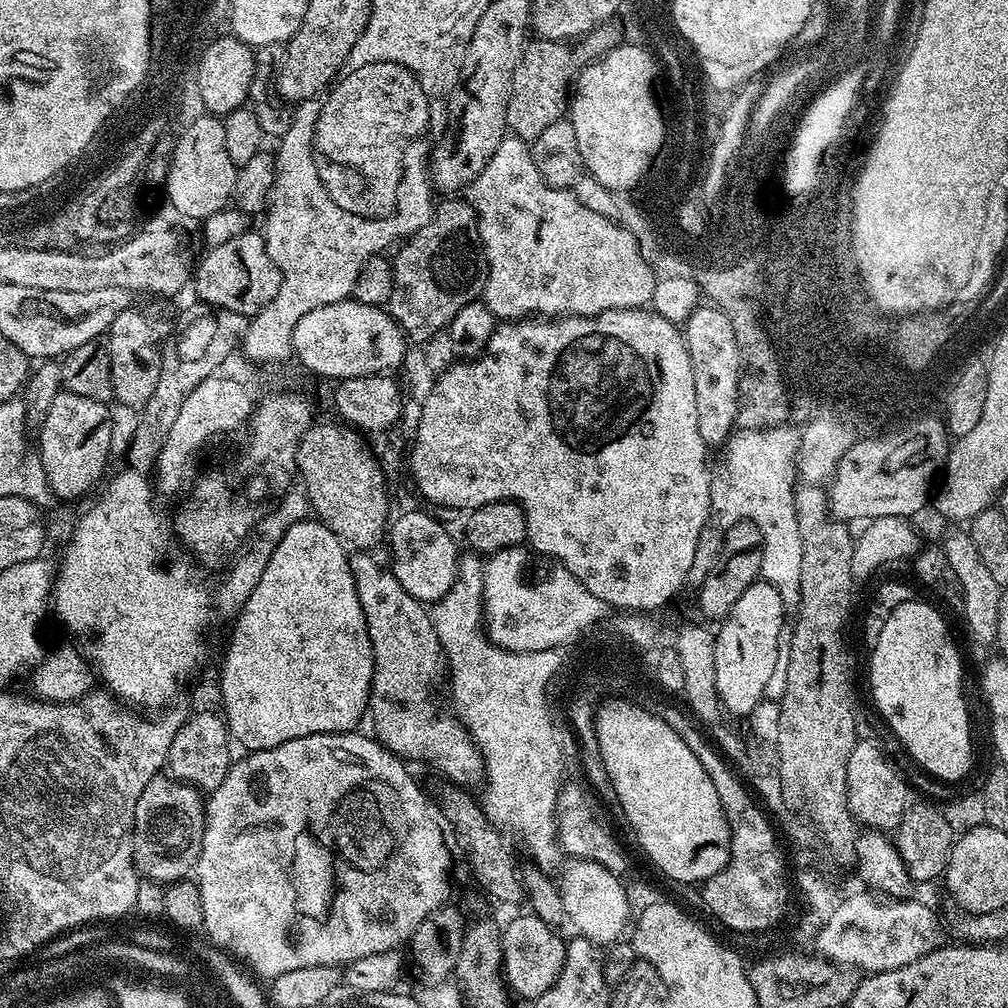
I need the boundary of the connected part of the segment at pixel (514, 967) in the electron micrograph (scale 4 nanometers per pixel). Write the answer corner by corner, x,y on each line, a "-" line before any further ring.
525,913
526,916
518,916
512,919
502,930
502,950
503,950
503,978
509,991
516,995
518,994
522,998
528,999
528,1002
533,1001
541,997
548,988
550,988
561,970
563,970
565,962
566,945
565,939
561,939
560,935
555,929
546,925
533,913

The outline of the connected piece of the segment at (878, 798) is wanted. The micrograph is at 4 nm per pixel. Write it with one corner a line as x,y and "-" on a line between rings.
864,738
857,739
854,750
850,750
850,763
846,766
846,798
857,825
885,834
897,828
910,807
907,782
896,773
883,750

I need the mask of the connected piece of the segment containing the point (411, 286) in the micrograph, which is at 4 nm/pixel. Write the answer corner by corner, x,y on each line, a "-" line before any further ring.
444,198
432,209
432,217
426,226
407,237
399,245
400,253
396,260
391,261
392,266
392,296
386,305
396,325
404,331
405,337
412,340
417,346
423,346
428,340
434,338
439,332
449,327
451,320
467,303
474,303
481,299
484,291
484,278
486,265
484,262
484,249
480,246
480,235
476,229
476,211
464,198

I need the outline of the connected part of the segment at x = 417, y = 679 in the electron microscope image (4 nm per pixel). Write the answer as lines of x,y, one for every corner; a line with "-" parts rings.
357,551
349,559
348,565
350,570
354,574
354,586
356,587
356,593
358,594
358,600
362,602
362,612
366,618
366,626
368,627
368,633
370,634
370,646
372,647
372,692
368,695
368,708
370,709
370,720
372,716
372,728
377,740
380,741
381,746
386,750
390,750
395,756
399,756
401,760
405,762
413,762
412,760
425,760
428,764
433,764
436,768
441,768
446,775
449,776
453,785
461,788
471,789
472,784
477,786
485,783
486,777
484,775
484,757
480,754
480,749
476,747
476,744
472,741
472,736
468,732
468,729
460,723
459,719
451,711
443,712
440,709
440,704
436,701
436,696
432,693
432,683
439,678
440,675
445,675
446,672
446,657
444,654
444,647
440,645
440,639
438,634
434,630
434,622
432,621
429,609
425,607
423,603
415,600
410,594
402,588
402,583
398,582
398,578
387,567
384,568
378,561
372,557
367,551

